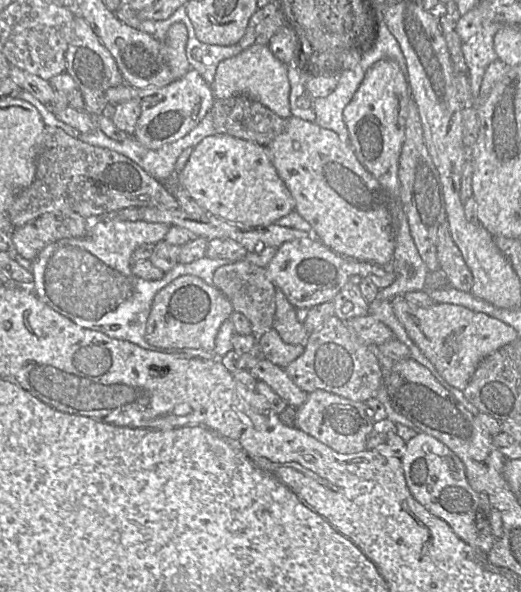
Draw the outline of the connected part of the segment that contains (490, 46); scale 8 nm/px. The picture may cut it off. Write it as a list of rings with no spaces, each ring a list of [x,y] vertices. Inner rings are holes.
[[[491,23],[484,26],[479,33],[462,44],[473,97],[478,97],[487,66],[498,59],[494,50],[494,36],[503,25],[505,24]]]

